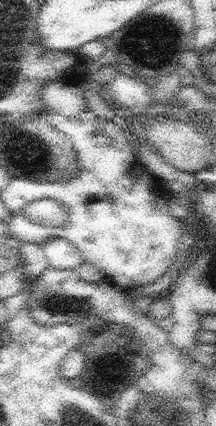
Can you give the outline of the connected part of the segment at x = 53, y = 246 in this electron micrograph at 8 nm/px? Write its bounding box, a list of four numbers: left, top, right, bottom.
[40,238,84,270]

